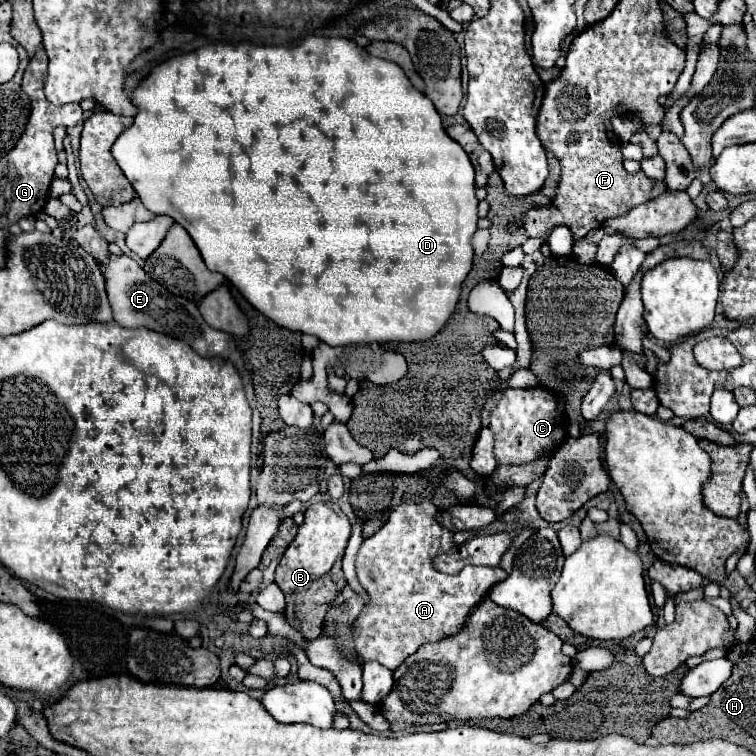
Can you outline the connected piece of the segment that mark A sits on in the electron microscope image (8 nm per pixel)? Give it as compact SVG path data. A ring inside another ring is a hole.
M430 499L418 503L402 503L392 511L386 525L368 537L356 557L358 581L368 593L364 611L356 617L354 623L354 651L360 663L378 661L380 665L394 671L408 655L416 653L420 645L428 641L440 641L452 633L458 633L466 621L466 615L480 603L488 589L502 581L506 573L500 567L466 567L460 575L444 575L432 567L432 557L452 549L452 533L438 525L434 519L436 505Z

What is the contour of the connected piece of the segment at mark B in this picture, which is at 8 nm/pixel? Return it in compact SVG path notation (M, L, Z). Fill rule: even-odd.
M334 501L312 503L304 511L304 523L276 567L276 583L286 595L284 617L292 629L304 639L316 639L322 631L328 605L344 589L346 579L342 573L342 557L350 539L350 521Z

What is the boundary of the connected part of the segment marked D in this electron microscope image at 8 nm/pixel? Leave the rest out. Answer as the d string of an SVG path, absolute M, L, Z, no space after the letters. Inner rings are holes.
M310 35L303 39L290 40L286 45L256 45L256 43L218 43L218 45L208 45L204 49L192 51L184 55L170 57L168 61L156 65L134 89L132 99L134 105L138 105L138 113L134 115L134 121L128 129L122 131L122 135L116 139L116 143L112 145L112 155L116 157L116 163L120 165L122 173L126 175L126 179L132 183L136 195L142 199L142 203L146 205L146 209L150 209L156 215L170 215L176 223L180 223L190 237L194 237L196 247L200 249L204 263L210 271L222 273L260 313L264 313L268 319L272 319L276 325L286 327L290 331L302 331L308 335L316 335L318 339L326 341L328 345L336 347L336 345L350 345L350 343L388 343L388 341L424 341L428 337L432 337L434 333L438 333L442 329L442 325L446 325L446 321L450 319L450 315L456 309L458 297L460 297L460 285L466 279L468 271L472 269L472 245L470 245L470 237L474 235L476 221L478 221L478 199L476 199L476 187L474 187L474 167L466 155L466 151L462 151L462 147L450 139L442 127L442 119L438 115L438 111L434 109L432 101L422 95L420 91L416 91L410 83L410 79L404 75L402 67L394 65L392 61L382 61L378 57L370 57L370 53L366 53L366 49L358 47L352 39L344 37L326 37Z

